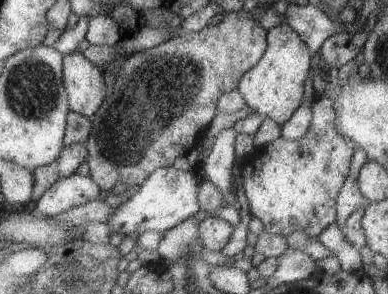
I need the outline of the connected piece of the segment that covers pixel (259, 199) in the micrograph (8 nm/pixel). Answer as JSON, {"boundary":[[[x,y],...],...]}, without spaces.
{"boundary":[[[327,94],[316,95],[312,104],[311,122],[302,138],[288,141],[282,136],[264,145],[260,152],[242,158],[240,178],[242,190],[248,202],[251,217],[256,217],[264,226],[265,232],[277,236],[288,236],[294,230],[300,230],[308,236],[318,237],[318,234],[334,223],[336,218],[336,200],[350,169],[353,145],[345,138],[338,136],[334,130],[334,104]]]}

